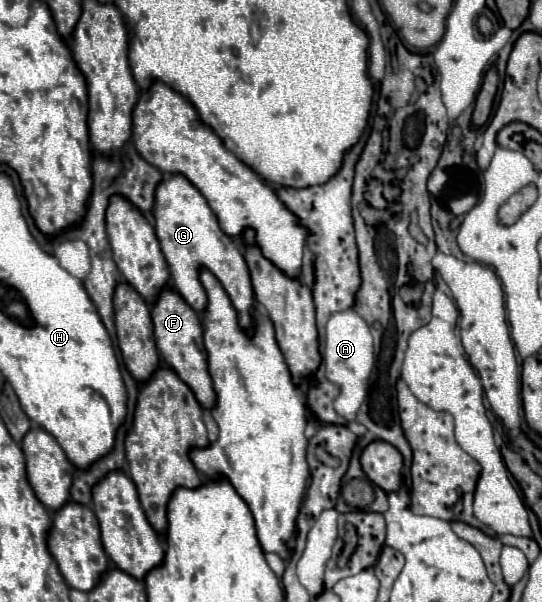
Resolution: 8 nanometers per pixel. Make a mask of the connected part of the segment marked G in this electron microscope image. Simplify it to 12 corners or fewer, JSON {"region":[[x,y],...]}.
{"region":[[183,175],[155,189],[155,233],[175,291],[201,313],[209,269],[251,331],[237,241]]}

